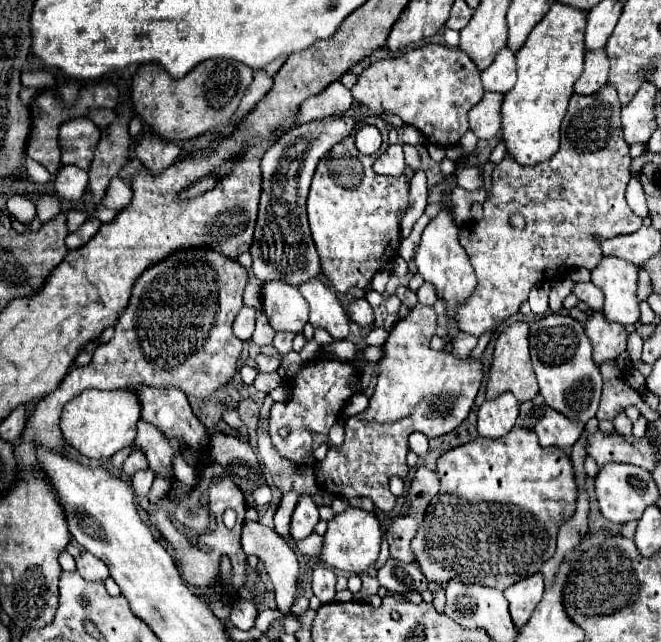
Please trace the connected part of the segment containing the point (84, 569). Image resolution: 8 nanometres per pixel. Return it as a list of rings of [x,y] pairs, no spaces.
[[[81,552],[77,558],[77,572],[85,578],[85,580],[105,580],[109,576],[107,566],[95,558],[91,552]]]

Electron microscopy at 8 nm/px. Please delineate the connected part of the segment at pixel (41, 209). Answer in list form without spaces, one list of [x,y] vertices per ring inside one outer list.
[[[43,194],[37,200],[37,216],[41,222],[49,222],[53,216],[57,216],[61,212],[61,202],[57,196],[47,196]]]

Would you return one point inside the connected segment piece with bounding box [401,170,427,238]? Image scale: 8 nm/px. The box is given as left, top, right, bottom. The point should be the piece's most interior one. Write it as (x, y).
(418, 190)

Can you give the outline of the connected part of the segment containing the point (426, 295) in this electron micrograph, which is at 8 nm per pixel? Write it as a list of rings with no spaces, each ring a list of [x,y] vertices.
[[[423,284],[419,290],[417,290],[417,298],[423,306],[433,306],[437,302],[437,296],[435,296],[435,290],[431,284]]]

